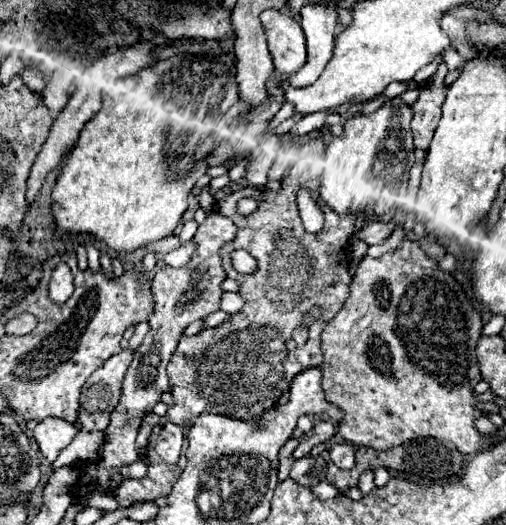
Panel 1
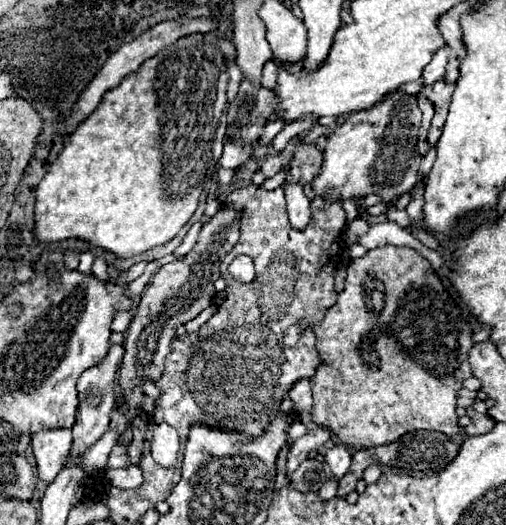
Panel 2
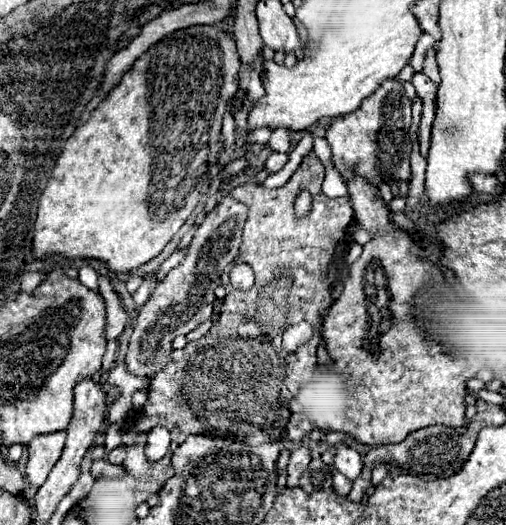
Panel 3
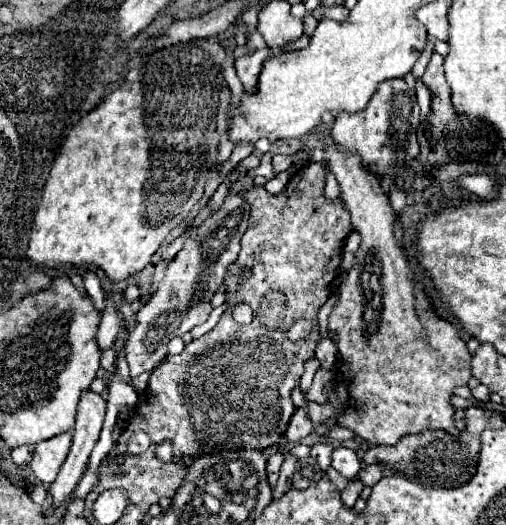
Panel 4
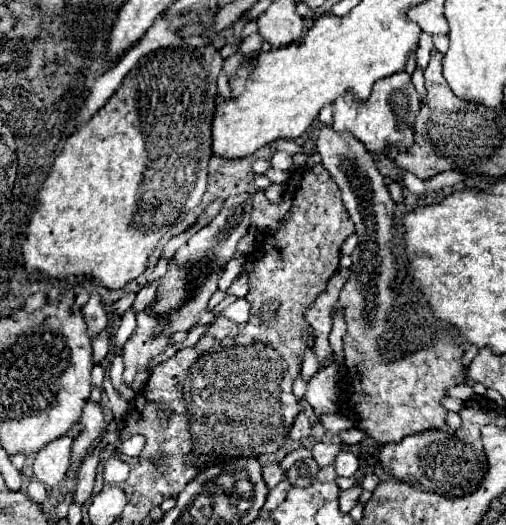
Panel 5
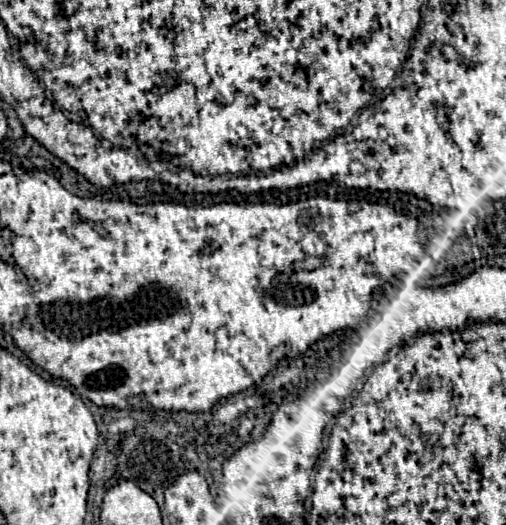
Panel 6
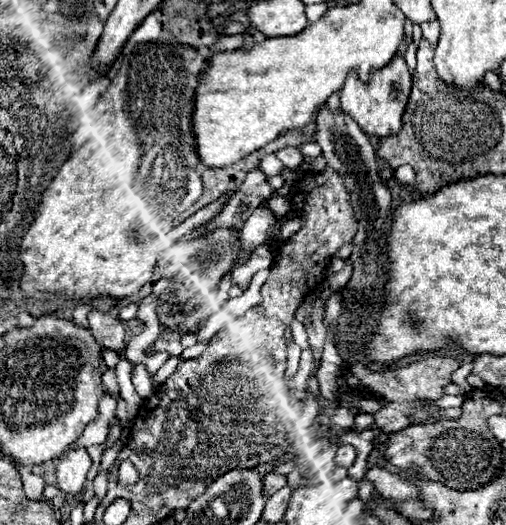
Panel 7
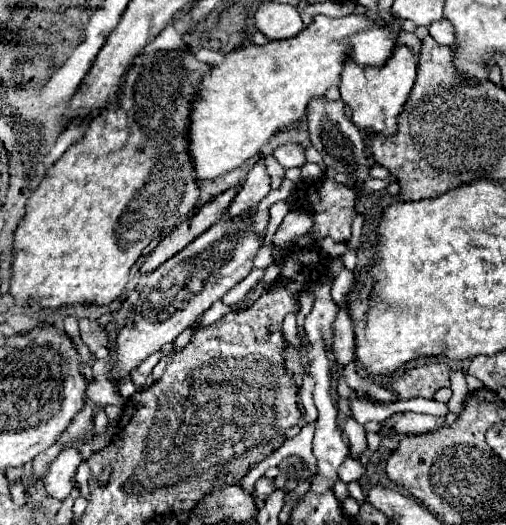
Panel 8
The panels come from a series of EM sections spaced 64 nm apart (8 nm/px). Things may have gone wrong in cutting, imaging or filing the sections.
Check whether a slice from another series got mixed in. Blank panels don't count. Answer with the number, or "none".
6

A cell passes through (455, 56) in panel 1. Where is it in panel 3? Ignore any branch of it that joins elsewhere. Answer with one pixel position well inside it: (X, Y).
(432, 71)

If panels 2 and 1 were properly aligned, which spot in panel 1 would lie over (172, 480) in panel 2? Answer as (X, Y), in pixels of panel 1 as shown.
(176, 475)

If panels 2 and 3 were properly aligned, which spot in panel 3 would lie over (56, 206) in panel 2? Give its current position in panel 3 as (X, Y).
(58, 213)

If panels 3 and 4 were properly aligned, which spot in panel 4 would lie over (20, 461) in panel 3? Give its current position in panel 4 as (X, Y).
(28, 456)

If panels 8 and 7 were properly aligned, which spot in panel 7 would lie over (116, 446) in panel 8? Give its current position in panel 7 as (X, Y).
(128, 451)

